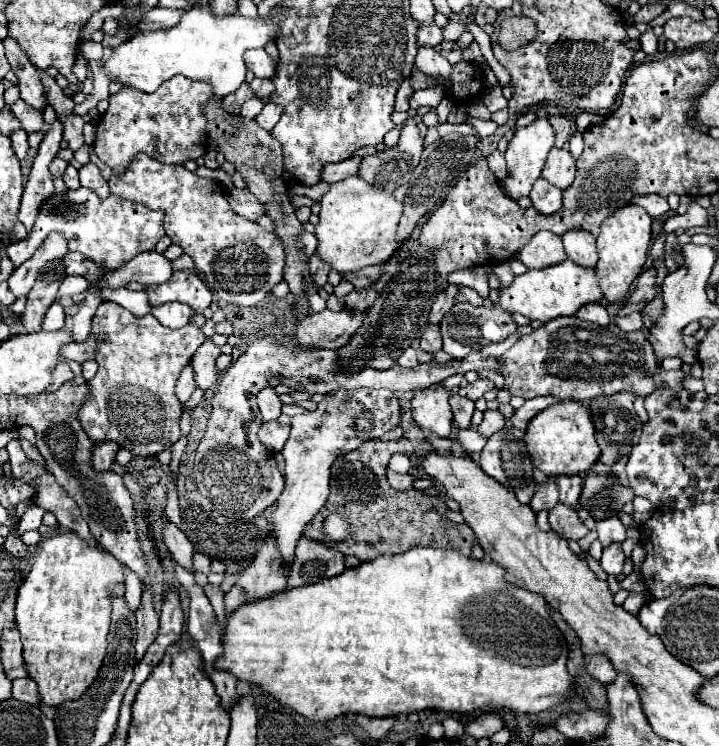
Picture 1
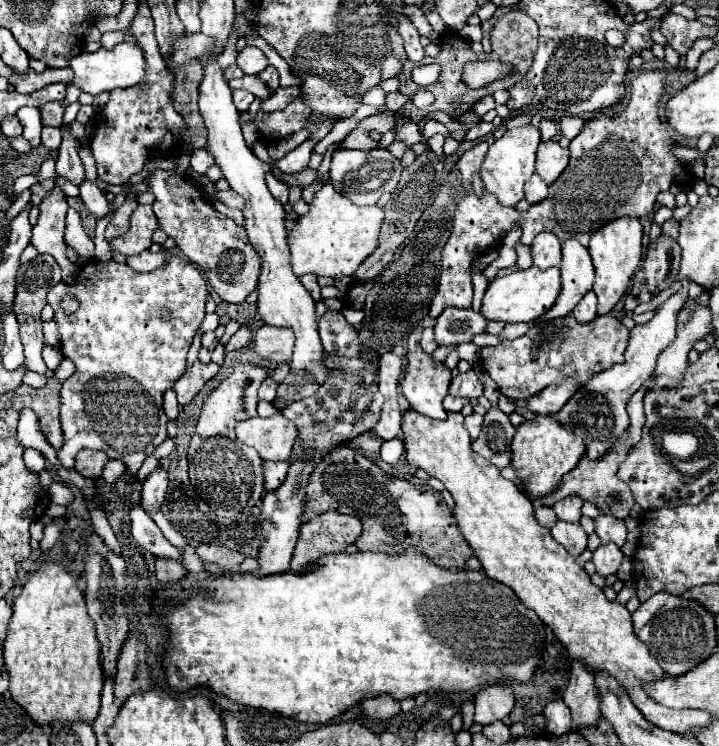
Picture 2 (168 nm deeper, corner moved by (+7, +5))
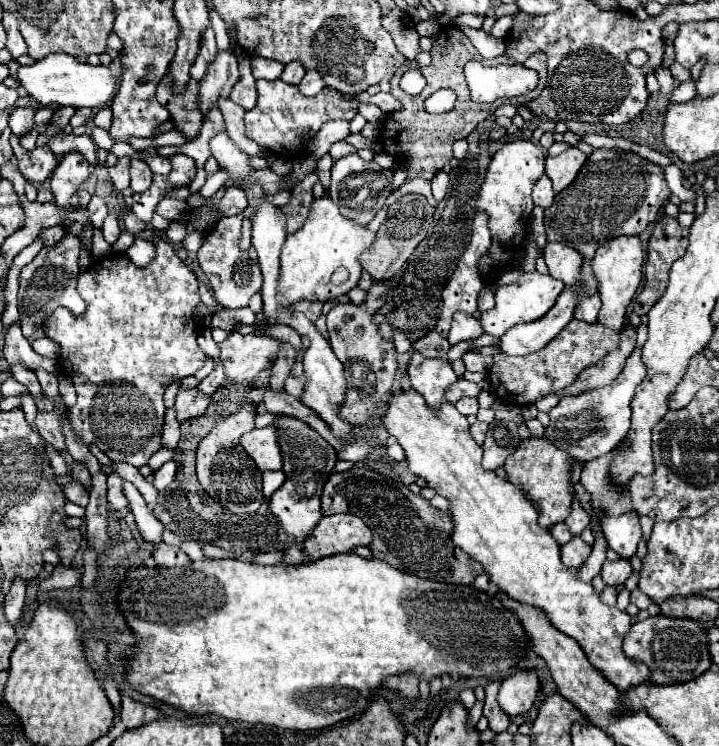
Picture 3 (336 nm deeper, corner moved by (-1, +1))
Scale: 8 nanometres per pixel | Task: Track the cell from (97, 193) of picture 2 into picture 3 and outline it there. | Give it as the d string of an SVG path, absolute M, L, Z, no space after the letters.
M108 215L108 217L104 219L102 231L104 231L104 239L106 239L110 245L114 245L114 243L118 241L120 229L118 229L118 219L116 219L116 215Z

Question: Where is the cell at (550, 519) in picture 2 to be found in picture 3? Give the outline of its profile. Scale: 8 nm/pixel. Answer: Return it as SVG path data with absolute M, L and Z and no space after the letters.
M558 523L558 525L554 525L550 533L552 533L552 537L556 539L556 543L558 543L558 545L564 545L564 543L572 541L572 537L574 537L574 535L570 533L570 529L568 529L564 523Z

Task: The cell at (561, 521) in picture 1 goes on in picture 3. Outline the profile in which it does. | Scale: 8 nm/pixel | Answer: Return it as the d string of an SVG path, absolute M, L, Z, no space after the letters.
M574 537L570 543L562 545L560 551L562 551L562 563L566 567L580 567L588 559L592 547L586 545L580 537Z

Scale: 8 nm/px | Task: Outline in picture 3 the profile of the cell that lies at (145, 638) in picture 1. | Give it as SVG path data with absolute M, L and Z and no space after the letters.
M122 695L122 713L120 713L120 717L122 717L122 723L124 723L126 729L134 729L134 727L142 727L146 723L156 721L158 711Z

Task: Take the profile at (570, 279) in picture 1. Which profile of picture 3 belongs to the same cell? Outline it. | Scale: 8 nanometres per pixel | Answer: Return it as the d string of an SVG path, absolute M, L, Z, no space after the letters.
M538 271L522 273L516 283L500 285L496 289L496 307L482 313L482 317L480 317L484 333L500 337L502 333L506 333L510 327L514 327L518 323L530 323L532 319L540 319L542 315L546 315L546 311L550 307L554 307L558 295L562 291L564 291L564 283L550 277L550 275L540 275Z

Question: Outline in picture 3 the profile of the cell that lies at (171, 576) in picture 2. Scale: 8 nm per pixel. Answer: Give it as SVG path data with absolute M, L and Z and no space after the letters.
M158 543L154 545L154 551L152 551L152 557L158 565L166 565L166 567L172 567L172 565L184 565L188 559L188 555L184 555L178 547L174 545L166 545L166 543Z

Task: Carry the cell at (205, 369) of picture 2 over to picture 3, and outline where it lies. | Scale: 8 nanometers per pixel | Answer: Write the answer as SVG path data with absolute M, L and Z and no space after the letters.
M180 389L176 395L174 411L176 411L178 421L182 423L182 421L190 421L194 417L204 415L208 405L210 405L210 399L202 397L196 389Z

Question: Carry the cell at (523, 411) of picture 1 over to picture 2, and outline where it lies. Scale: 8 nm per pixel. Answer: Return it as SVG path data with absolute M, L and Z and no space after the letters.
M556 383L554 387L546 387L546 391L540 391L538 395L532 395L530 399L526 399L526 409L530 409L532 413L558 413L562 409L562 405L570 399L570 395L574 395L578 387L574 387L574 383Z

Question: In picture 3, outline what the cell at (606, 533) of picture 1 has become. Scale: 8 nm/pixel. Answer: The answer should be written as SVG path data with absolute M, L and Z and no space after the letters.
M630 511L620 517L604 517L602 531L606 535L608 547L614 549L622 559L630 559L636 553L638 543L642 541L640 517Z

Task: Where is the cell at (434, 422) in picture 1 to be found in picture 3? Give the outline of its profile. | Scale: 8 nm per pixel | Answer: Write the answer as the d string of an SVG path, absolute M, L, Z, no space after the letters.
M414 353L408 365L408 375L412 387L426 399L426 403L434 409L444 401L444 391L452 385L458 375L454 373L450 361L446 359L428 359L420 353Z

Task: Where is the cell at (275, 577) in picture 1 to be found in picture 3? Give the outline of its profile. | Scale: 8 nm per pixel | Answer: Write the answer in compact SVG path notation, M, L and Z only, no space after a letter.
M280 415L274 423L274 427L278 429L278 445L282 451L282 463L284 463L282 471L286 471L286 481L278 491L274 491L274 495L270 499L270 511L280 519L282 527L288 535L292 535L296 539L308 537L310 531L316 527L316 523L322 517L320 495L322 495L328 475L334 469L336 451L310 425L306 425L304 421L296 419L296 417Z

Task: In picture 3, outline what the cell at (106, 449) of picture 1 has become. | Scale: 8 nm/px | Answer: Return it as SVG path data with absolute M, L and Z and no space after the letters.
M72 463L72 477L76 481L80 481L86 489L90 489L90 473L86 471L86 467L82 467L82 463Z

